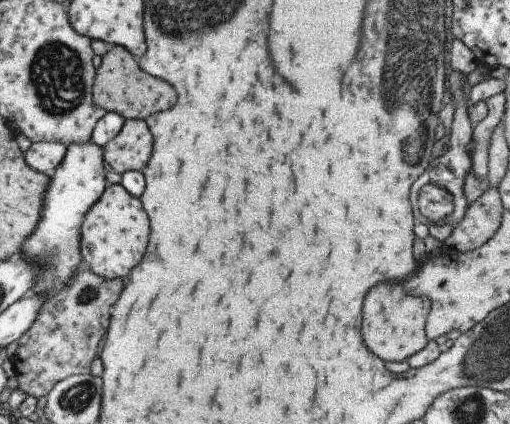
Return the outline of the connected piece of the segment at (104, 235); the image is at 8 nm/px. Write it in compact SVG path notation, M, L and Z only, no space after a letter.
M122 184L107 185L98 202L85 214L80 229L79 254L84 267L110 280L126 278L130 274L130 270L142 260L150 234L150 224L140 200L128 194Z

